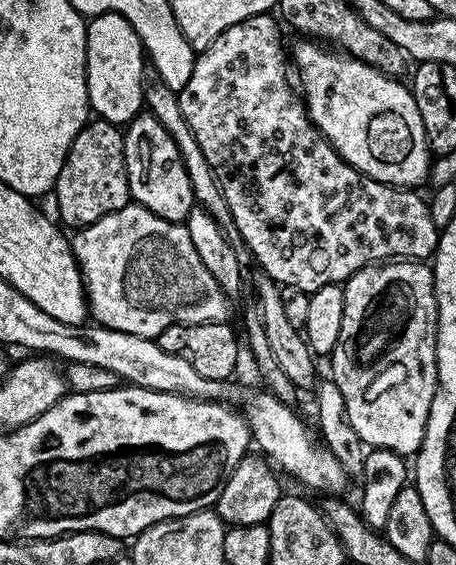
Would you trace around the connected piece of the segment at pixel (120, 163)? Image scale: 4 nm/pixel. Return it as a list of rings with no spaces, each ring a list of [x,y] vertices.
[[[90,120],[75,136],[57,177],[55,195],[60,221],[66,227],[84,228],[103,216],[130,205],[129,185],[125,171],[125,135],[114,123]]]

